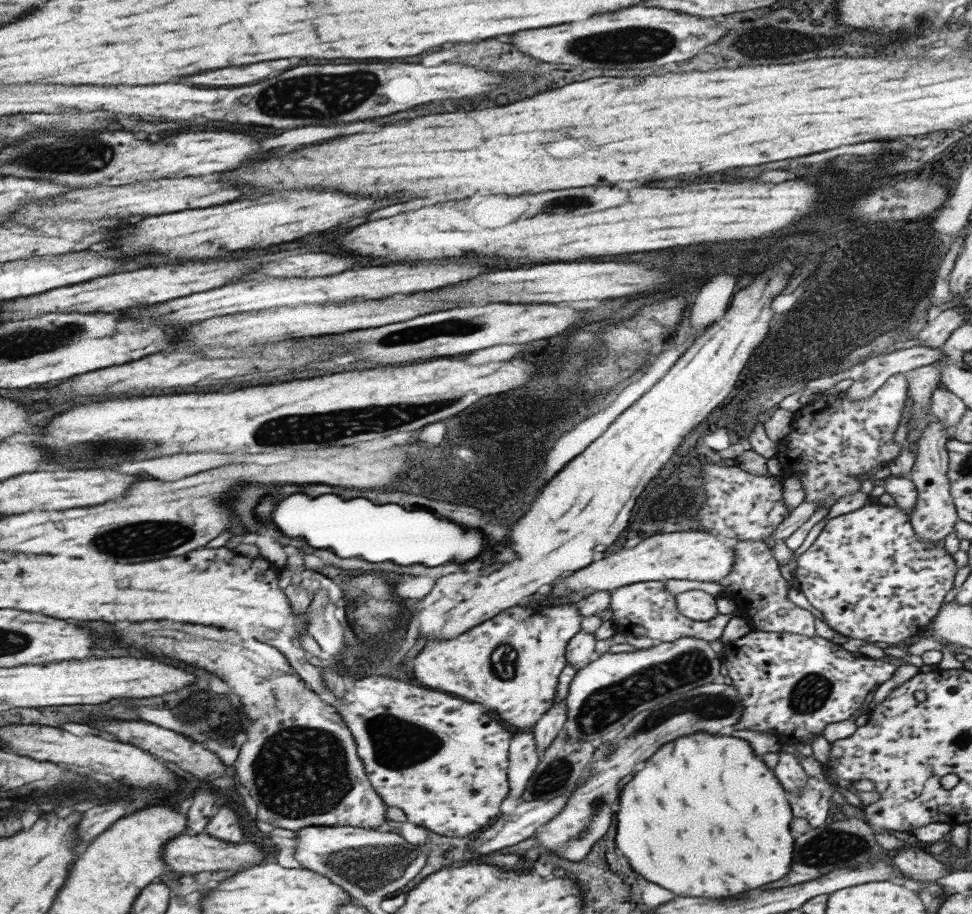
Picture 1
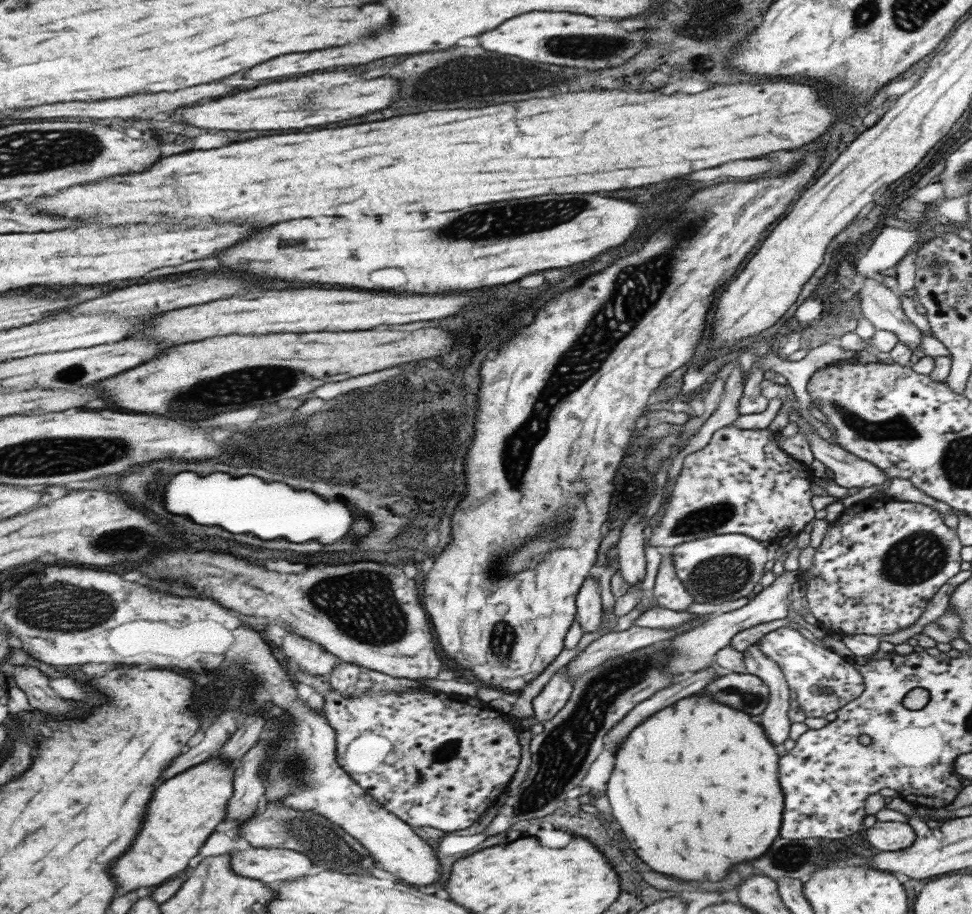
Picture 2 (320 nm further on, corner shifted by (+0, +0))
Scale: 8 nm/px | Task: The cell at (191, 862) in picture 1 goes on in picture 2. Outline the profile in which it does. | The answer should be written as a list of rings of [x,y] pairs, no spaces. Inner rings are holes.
[[[253,848],[230,850],[233,872],[255,878],[259,882],[285,882],[315,871],[306,855],[283,848]]]

